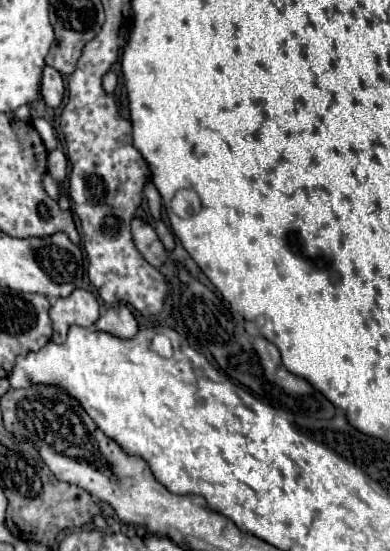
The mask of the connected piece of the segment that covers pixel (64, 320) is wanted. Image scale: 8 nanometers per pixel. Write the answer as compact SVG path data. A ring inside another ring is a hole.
M75 289L69 297L59 297L49 309L53 321L53 343L63 343L71 325L91 327L99 319L99 303L93 293Z

